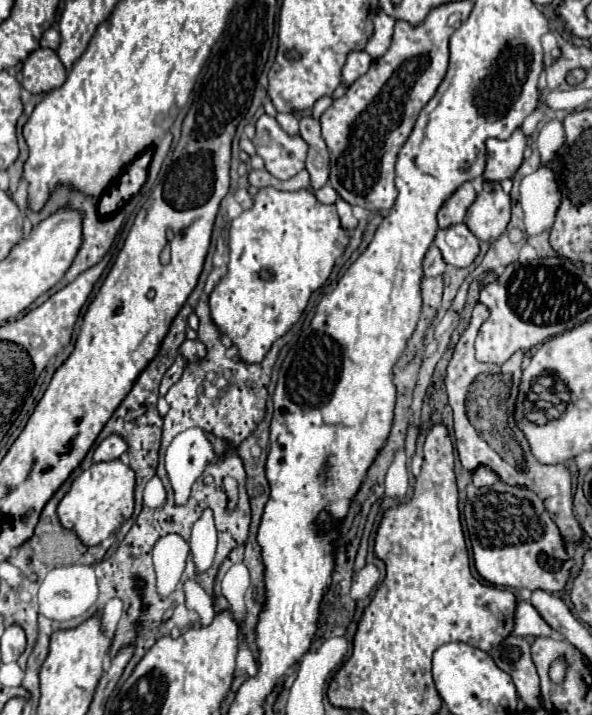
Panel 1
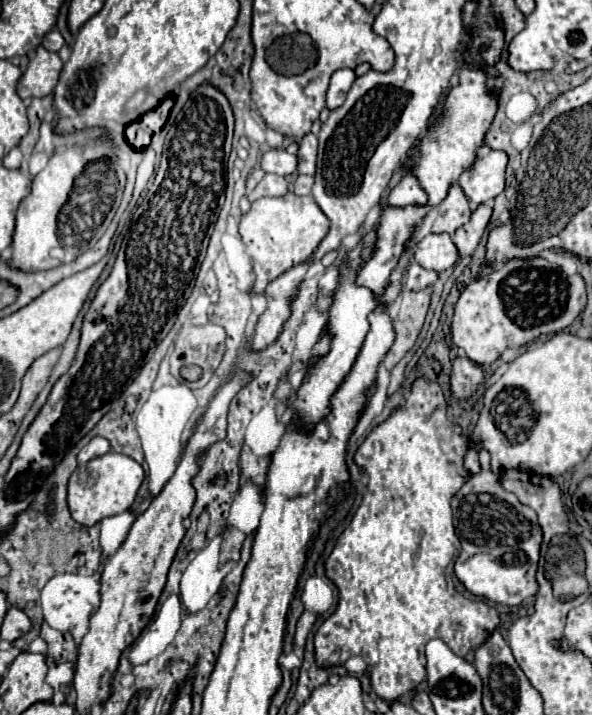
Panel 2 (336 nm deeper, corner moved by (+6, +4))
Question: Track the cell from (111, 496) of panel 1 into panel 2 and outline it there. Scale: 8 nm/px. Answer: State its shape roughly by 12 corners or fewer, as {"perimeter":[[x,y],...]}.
{"perimeter":[[117,452],[69,478],[73,520],[93,526],[135,502],[145,470]]}

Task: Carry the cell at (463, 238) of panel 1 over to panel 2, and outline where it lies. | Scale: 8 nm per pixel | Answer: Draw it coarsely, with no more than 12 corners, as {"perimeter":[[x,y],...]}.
{"perimeter":[[427,234],[413,258],[425,270],[443,272],[457,262],[449,234]]}

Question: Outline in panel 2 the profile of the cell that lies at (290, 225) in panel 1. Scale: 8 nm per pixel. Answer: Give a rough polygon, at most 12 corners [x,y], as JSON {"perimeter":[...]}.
{"perimeter":[[311,196],[259,198],[239,224],[253,290],[309,260],[329,218]]}

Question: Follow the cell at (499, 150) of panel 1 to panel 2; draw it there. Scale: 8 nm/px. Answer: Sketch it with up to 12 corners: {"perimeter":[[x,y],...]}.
{"perimeter":[[491,150],[459,176],[473,206],[503,192],[507,154]]}

